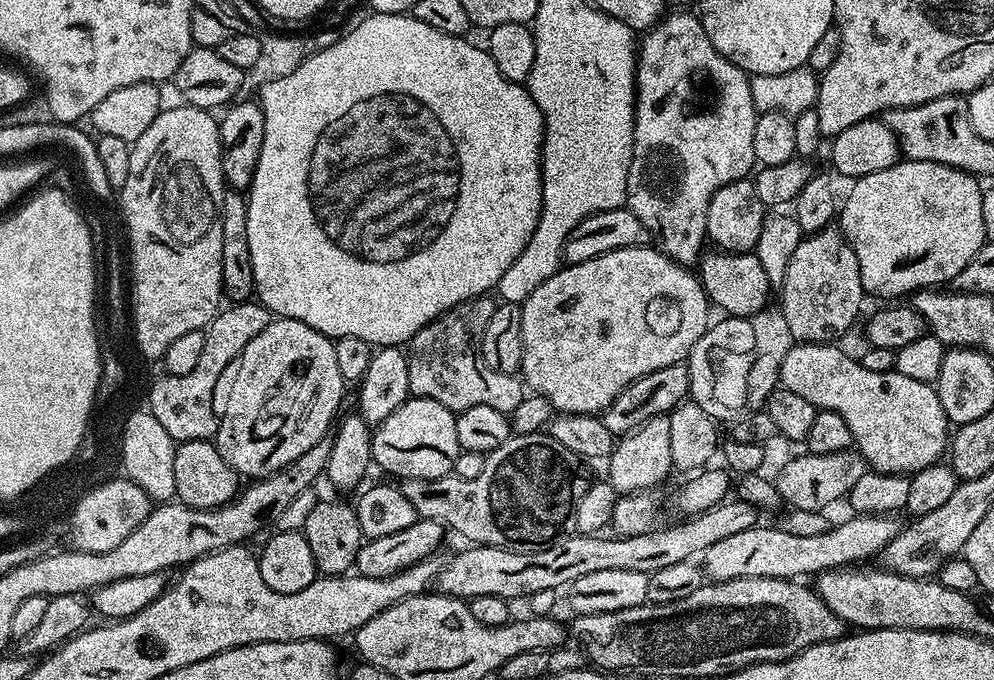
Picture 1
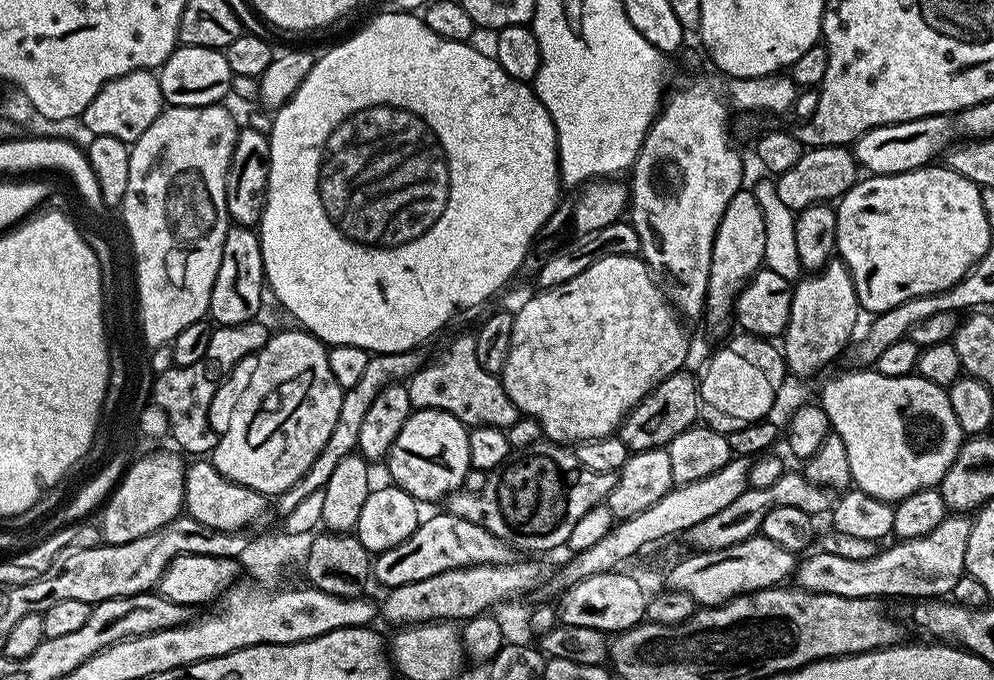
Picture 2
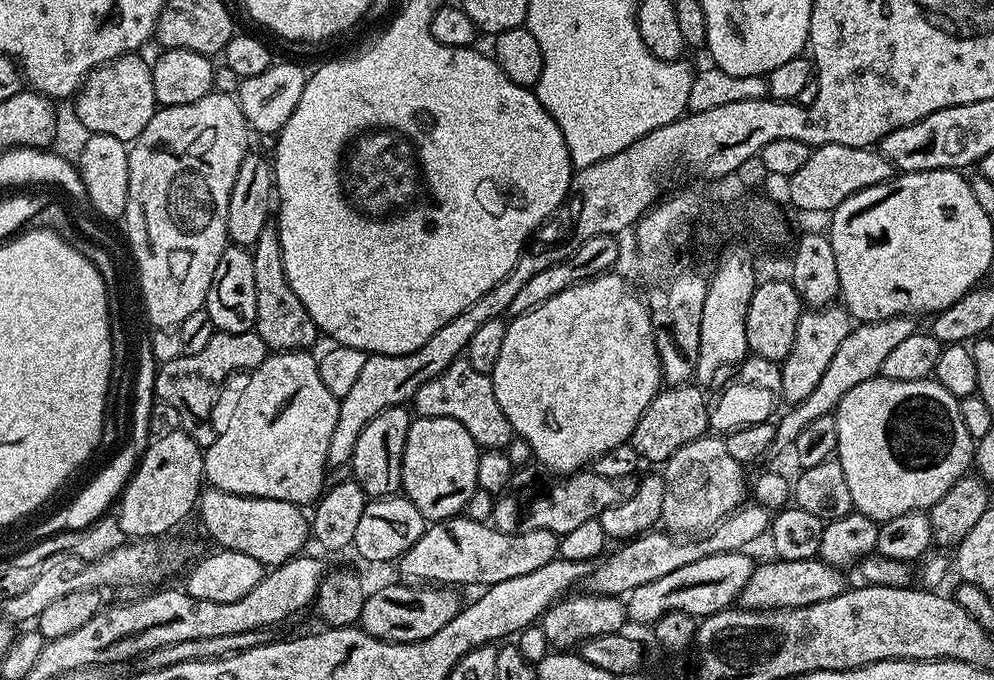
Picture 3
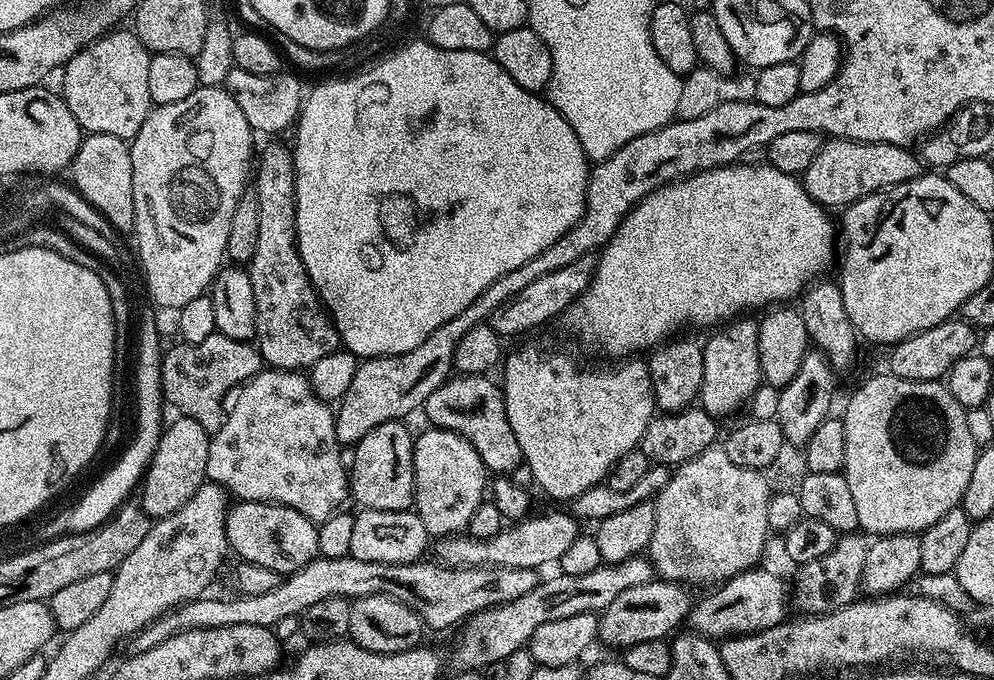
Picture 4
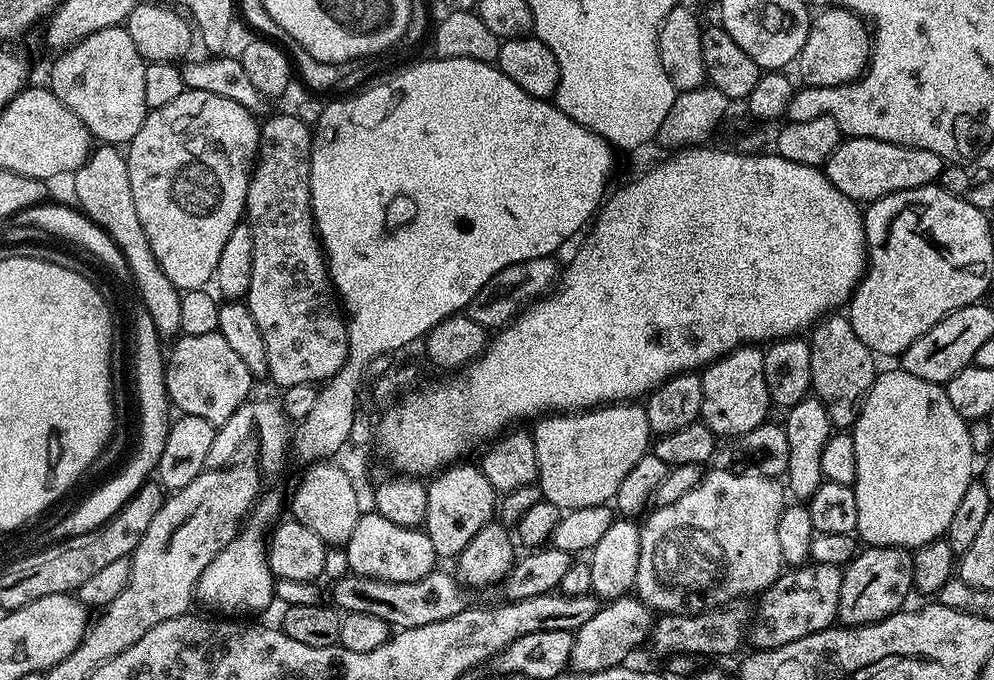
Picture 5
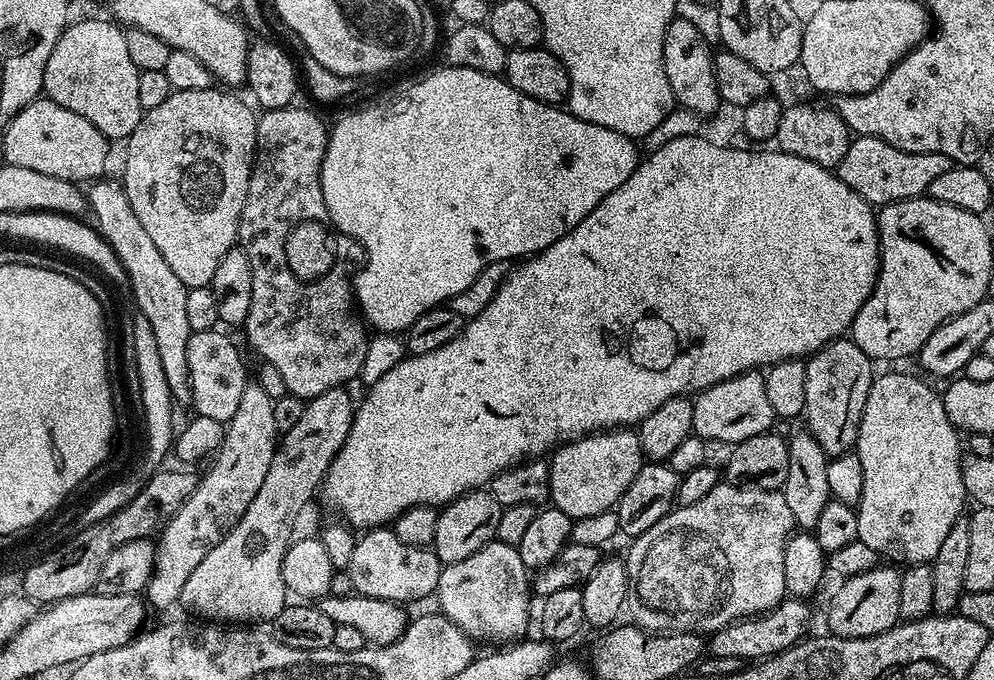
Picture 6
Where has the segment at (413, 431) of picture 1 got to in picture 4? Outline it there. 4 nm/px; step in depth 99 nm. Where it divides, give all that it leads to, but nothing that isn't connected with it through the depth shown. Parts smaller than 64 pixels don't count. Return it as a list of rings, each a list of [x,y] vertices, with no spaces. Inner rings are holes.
[[[425,427],[421,436],[415,437],[412,445],[412,457],[414,458],[414,486],[416,487],[416,498],[414,510],[422,518],[429,537],[443,538],[463,533],[468,523],[478,510],[480,504],[486,500],[486,489],[490,484],[490,476],[486,471],[482,458],[478,458],[478,450],[466,442],[456,432],[445,428]]]

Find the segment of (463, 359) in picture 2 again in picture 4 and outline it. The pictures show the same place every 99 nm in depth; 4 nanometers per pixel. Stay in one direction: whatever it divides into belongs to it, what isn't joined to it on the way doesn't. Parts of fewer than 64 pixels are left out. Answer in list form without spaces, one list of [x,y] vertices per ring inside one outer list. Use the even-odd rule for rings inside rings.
[[[453,375],[445,380],[442,386],[438,386],[438,390],[434,390],[434,394],[430,394],[430,398],[426,398],[422,415],[428,419],[427,423],[431,427],[445,428],[458,433],[462,438],[466,438],[466,442],[470,442],[470,446],[474,446],[474,450],[478,450],[478,458],[482,458],[485,469],[489,473],[510,474],[515,468],[521,467],[524,458],[522,446],[518,446],[518,438],[514,438],[514,430],[510,430],[510,418],[506,418],[506,406],[501,385],[497,381],[495,384],[494,381],[488,379],[492,378],[487,375]]]

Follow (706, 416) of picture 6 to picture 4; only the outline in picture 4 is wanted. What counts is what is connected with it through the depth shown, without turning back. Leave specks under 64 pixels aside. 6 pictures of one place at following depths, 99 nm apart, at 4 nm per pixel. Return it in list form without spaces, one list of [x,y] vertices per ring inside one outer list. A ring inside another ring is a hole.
[[[737,318],[729,320],[723,325],[722,330],[716,330],[711,333],[712,336],[707,341],[703,341],[704,350],[704,369],[702,370],[702,386],[700,387],[699,407],[705,408],[711,416],[723,418],[731,412],[736,412],[740,407],[747,405],[756,393],[756,389],[762,383],[760,374],[760,355],[758,354],[758,330],[759,323],[752,318]]]

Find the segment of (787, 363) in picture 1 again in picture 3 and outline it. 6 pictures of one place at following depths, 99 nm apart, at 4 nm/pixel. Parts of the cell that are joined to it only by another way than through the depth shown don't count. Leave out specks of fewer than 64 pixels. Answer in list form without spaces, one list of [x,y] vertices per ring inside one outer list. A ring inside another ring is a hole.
[[[878,375],[872,380],[861,382],[859,386],[854,386],[846,398],[836,407],[834,413],[836,425],[838,426],[838,446],[836,447],[835,459],[842,462],[842,470],[846,470],[846,483],[850,485],[850,498],[852,507],[855,511],[862,512],[871,517],[872,520],[883,522],[898,518],[898,514],[907,512],[923,512],[930,510],[958,482],[963,476],[969,475],[970,469],[974,464],[974,441],[970,430],[966,430],[966,422],[962,422],[962,410],[960,409],[960,400],[950,394],[940,385],[935,378],[925,378],[922,380],[911,380],[910,382],[898,382],[885,376]]]

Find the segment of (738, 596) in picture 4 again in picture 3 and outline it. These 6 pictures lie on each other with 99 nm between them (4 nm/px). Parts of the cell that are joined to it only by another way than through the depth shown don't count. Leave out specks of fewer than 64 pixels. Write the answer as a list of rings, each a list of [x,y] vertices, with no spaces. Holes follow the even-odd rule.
[[[772,558],[769,564],[753,567],[750,582],[740,591],[741,608],[801,608],[826,602],[846,590],[845,573],[825,560],[781,560]]]

